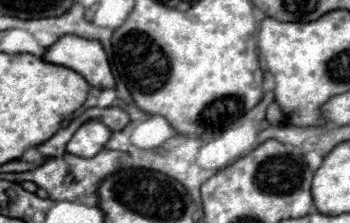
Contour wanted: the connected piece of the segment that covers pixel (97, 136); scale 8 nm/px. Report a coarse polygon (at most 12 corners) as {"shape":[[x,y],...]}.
{"shape":[[96,120],[84,122],[66,152],[92,158],[106,146],[110,130]]}

